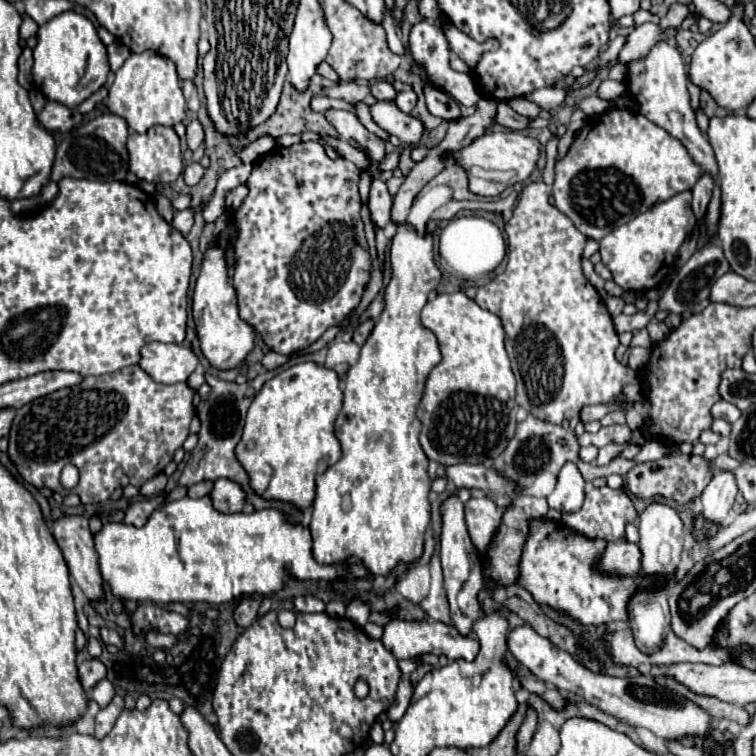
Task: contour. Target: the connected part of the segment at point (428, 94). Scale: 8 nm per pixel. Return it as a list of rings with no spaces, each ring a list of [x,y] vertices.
[[[419,70],[419,76],[423,80],[423,94],[427,100],[427,108],[433,116],[439,116],[443,120],[455,120],[459,118],[459,106],[453,102],[451,96],[443,94],[443,90],[435,90],[435,86],[429,86],[427,78],[423,78],[423,70]]]

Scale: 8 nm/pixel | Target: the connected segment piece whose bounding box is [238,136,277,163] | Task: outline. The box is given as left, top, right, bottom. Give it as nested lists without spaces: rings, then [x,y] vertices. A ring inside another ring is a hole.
[[[262,136],[240,150],[238,156],[244,163],[254,163],[257,159],[259,160],[263,158],[265,154],[271,152],[276,145],[277,142],[273,137]]]

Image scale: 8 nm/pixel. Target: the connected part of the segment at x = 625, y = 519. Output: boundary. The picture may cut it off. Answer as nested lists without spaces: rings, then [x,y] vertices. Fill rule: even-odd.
[[[603,486],[603,488],[589,488],[581,510],[577,510],[573,514],[563,514],[561,520],[571,530],[575,530],[575,532],[579,532],[579,534],[583,534],[587,538],[603,538],[603,540],[615,542],[615,540],[625,538],[625,526],[629,522],[637,522],[639,516],[637,516],[637,510],[633,506],[631,496],[623,488],[611,490],[609,486]]]

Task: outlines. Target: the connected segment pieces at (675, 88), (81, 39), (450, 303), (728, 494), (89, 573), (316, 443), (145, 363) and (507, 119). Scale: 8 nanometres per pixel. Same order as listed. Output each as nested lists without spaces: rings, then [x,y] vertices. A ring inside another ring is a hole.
[[[665,40],[657,42],[651,52],[647,54],[647,58],[643,60],[637,60],[637,62],[631,62],[629,66],[629,72],[627,72],[627,84],[629,84],[629,90],[631,94],[635,96],[635,100],[639,102],[641,112],[645,118],[649,118],[651,122],[659,124],[663,130],[667,130],[673,138],[677,138],[689,152],[689,156],[707,172],[711,174],[711,178],[715,180],[715,188],[713,188],[713,196],[711,196],[711,202],[709,202],[709,208],[707,208],[707,214],[705,214],[705,224],[707,224],[707,234],[709,236],[715,236],[717,232],[717,226],[719,226],[719,214],[721,214],[721,190],[719,190],[719,184],[717,184],[717,162],[715,162],[715,156],[713,156],[713,148],[705,136],[705,132],[699,130],[697,126],[697,120],[695,120],[695,112],[691,108],[691,98],[689,98],[689,92],[687,92],[687,68],[683,64],[683,58],[679,54],[677,48],[669,46]]]
[[[63,12],[39,26],[37,46],[33,50],[33,84],[45,94],[67,108],[79,106],[95,94],[107,80],[109,58],[93,22],[79,12]]]
[[[465,292],[439,294],[435,300],[427,302],[421,312],[421,322],[435,332],[443,360],[431,370],[425,382],[423,400],[417,408],[417,418],[421,420],[421,446],[429,460],[443,466],[453,466],[459,462],[485,464],[495,460],[515,434],[515,376],[511,372],[511,362],[505,352],[505,330],[501,318],[481,308]]]
[[[729,470],[715,472],[711,482],[707,484],[707,488],[701,494],[703,516],[713,522],[719,522],[719,524],[725,522],[725,516],[727,516],[729,508],[733,506],[735,494],[737,494],[735,474]]]
[[[65,516],[55,520],[53,524],[53,536],[65,556],[65,562],[69,566],[69,572],[73,576],[73,580],[79,584],[79,588],[83,590],[83,594],[91,600],[91,602],[101,602],[105,600],[105,590],[107,590],[107,582],[103,582],[103,576],[99,574],[99,558],[95,554],[95,544],[93,544],[93,534],[89,530],[89,520],[83,516]]]
[[[299,362],[263,384],[259,394],[253,398],[247,420],[243,426],[241,442],[237,444],[237,460],[247,470],[251,488],[267,500],[285,500],[305,510],[315,498],[315,476],[325,472],[341,458],[341,444],[333,434],[333,422],[341,410],[343,392],[339,376],[315,362]]]
[[[149,342],[141,350],[139,366],[161,384],[185,382],[189,374],[197,368],[199,358],[191,348],[181,344],[161,344]]]
[[[501,102],[499,104],[499,110],[497,110],[497,122],[509,130],[527,130],[529,124],[531,124],[531,118],[527,116],[519,116],[507,102]]]

